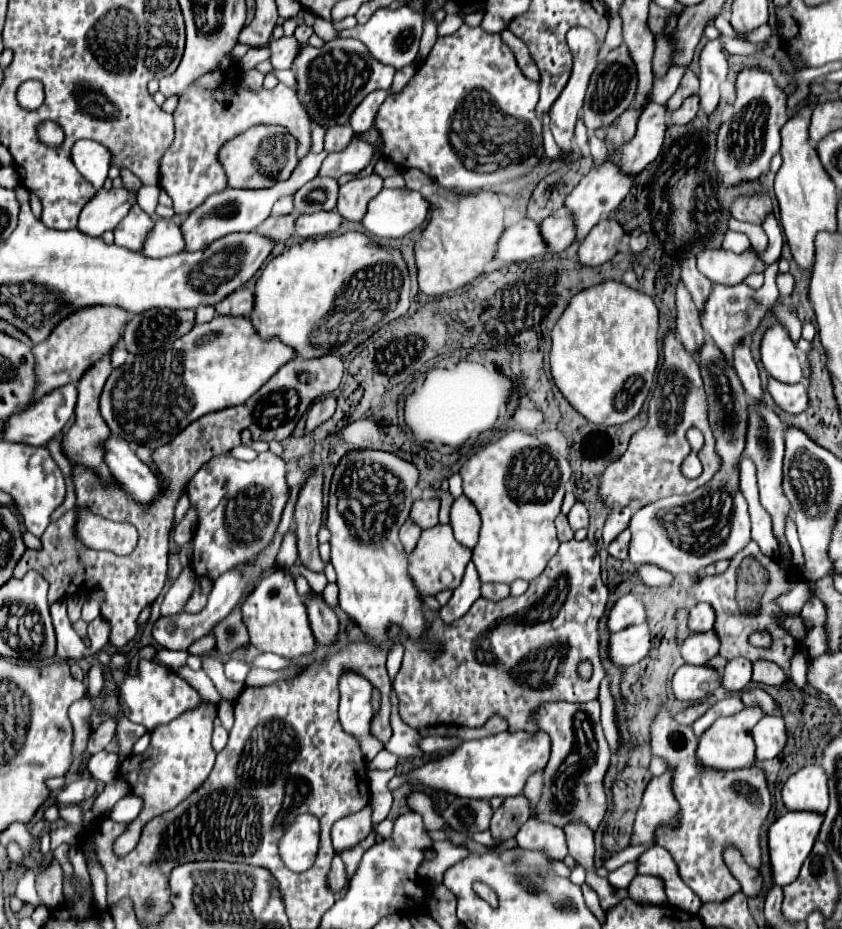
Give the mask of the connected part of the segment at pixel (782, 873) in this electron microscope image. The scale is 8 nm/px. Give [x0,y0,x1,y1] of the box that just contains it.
[767,812,823,886]

